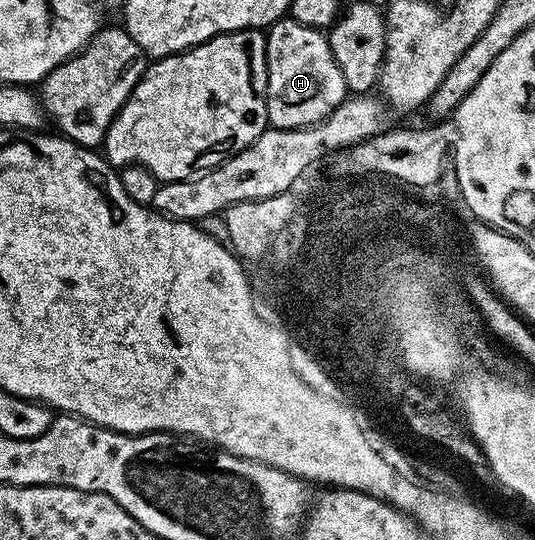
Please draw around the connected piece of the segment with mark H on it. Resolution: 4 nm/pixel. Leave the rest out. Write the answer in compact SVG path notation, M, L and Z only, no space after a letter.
M291 17L280 19L266 31L266 57L268 58L268 122L272 127L298 130L321 123L349 94L342 69L334 61L334 53L328 44L328 36L323 30L307 27Z

